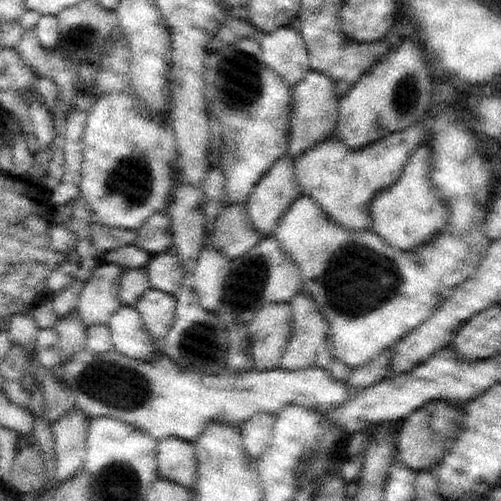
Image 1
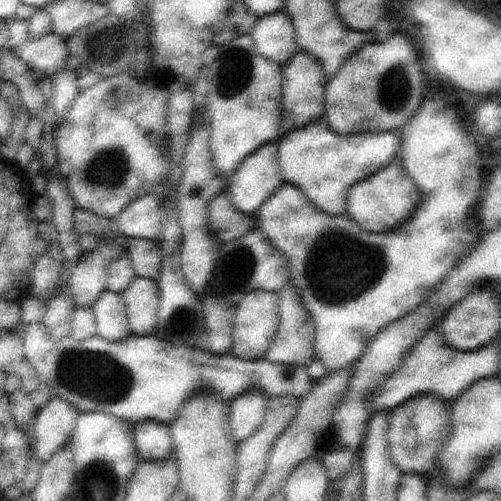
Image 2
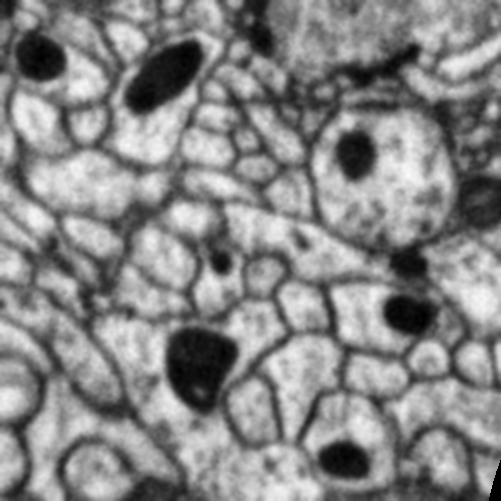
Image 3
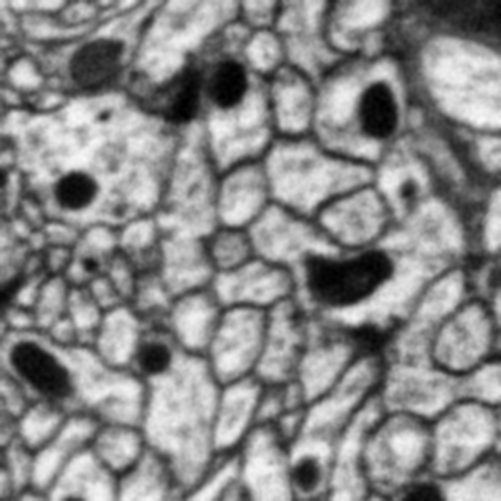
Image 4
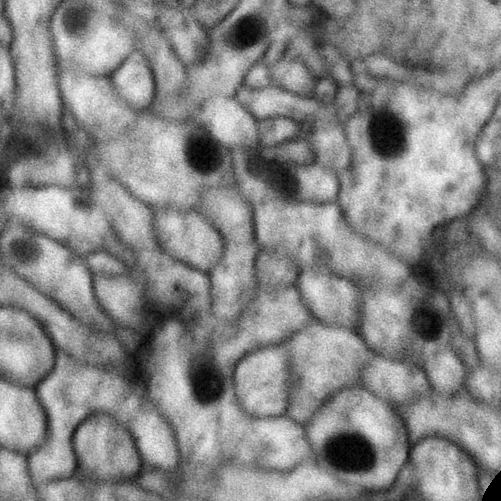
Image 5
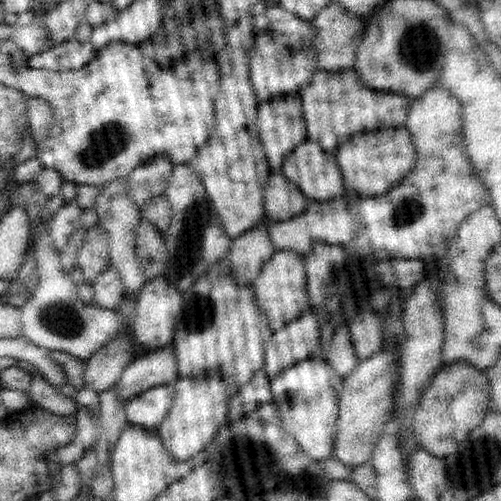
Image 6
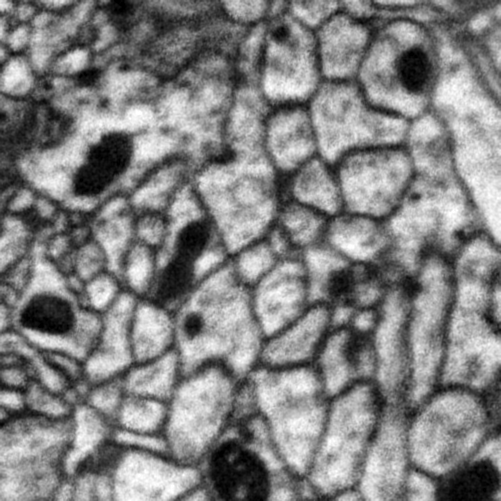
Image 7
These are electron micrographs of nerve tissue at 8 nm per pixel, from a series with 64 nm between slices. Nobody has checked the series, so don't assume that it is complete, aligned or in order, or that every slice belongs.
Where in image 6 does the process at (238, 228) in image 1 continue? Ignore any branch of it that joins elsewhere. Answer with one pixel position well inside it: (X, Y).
(282, 199)

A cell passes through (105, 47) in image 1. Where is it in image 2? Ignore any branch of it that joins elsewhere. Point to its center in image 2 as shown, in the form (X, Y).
(71, 14)

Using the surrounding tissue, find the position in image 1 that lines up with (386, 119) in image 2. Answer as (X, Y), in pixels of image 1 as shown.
(400, 125)

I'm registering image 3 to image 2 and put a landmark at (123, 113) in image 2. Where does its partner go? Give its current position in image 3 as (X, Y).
(409, 196)

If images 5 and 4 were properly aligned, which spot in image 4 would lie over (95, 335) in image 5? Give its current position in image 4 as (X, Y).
(365, 381)

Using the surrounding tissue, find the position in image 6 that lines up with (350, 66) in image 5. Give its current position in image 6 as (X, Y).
(62, 203)

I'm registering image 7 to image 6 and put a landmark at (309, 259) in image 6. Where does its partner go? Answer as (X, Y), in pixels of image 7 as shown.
(311, 272)

